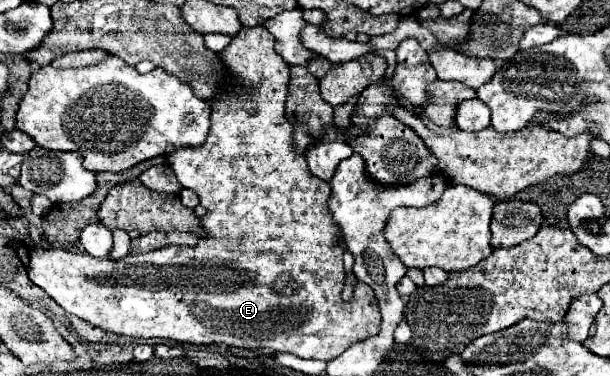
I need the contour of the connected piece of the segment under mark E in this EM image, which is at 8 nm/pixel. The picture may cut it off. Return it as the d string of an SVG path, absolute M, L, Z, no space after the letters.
M252 26L252 28L242 28L236 38L232 38L230 46L220 54L222 60L228 66L228 72L236 76L236 84L242 88L242 94L238 96L224 96L222 100L218 98L212 106L212 118L210 118L210 132L208 138L202 146L198 148L180 148L168 156L168 164L172 166L178 182L184 188L192 188L200 204L206 208L206 216L202 216L202 228L206 236L198 240L194 248L190 246L162 246L158 250L150 250L146 254L128 254L122 260L110 260L110 258L94 258L88 254L72 254L66 250L32 250L30 252L30 266L28 266L28 276L30 280L40 286L48 296L52 296L66 312L102 328L114 334L122 334L128 338L168 338L176 340L182 344L228 344L236 348L252 348L252 350L262 350L266 348L268 352L290 352L298 358L314 358L314 360L334 360L340 356L346 348L352 344L372 338L380 332L380 304L376 304L376 294L368 284L356 280L356 290L350 302L344 302L341 293L343 290L346 272L343 265L342 244L340 244L340 228L332 222L332 216L328 214L328 198L330 198L330 186L328 182L316 178L306 164L306 158L292 148L292 124L286 122L284 118L284 102L286 102L286 92L288 92L288 72L290 66L276 56L274 50L274 40L272 34L264 26Z

